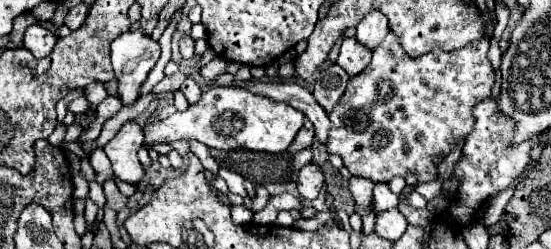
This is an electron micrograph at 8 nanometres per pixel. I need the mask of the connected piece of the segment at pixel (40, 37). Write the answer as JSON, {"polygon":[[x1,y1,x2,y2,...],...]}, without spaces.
{"polygon":[[30,26,24,34,24,48,30,50,36,58,46,58,56,44,56,36,50,34,44,26]]}

